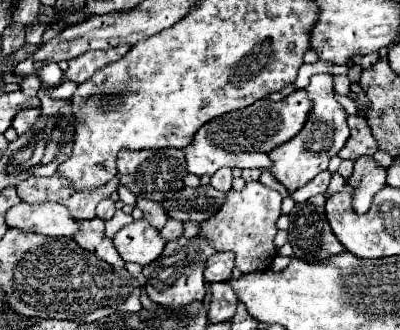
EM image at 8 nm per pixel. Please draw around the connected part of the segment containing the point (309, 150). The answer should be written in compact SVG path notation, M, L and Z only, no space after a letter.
M313 75L309 87L305 89L309 93L309 99L313 101L313 111L309 115L309 121L305 123L305 127L299 131L299 135L295 135L291 141L275 147L269 153L271 159L271 173L273 177L285 185L285 189L289 193L293 193L295 189L307 185L315 175L319 175L321 171L327 169L329 159L333 155L337 155L343 145L349 139L349 127L347 127L347 113L345 109L337 103L337 99L333 97L333 77L331 75Z

